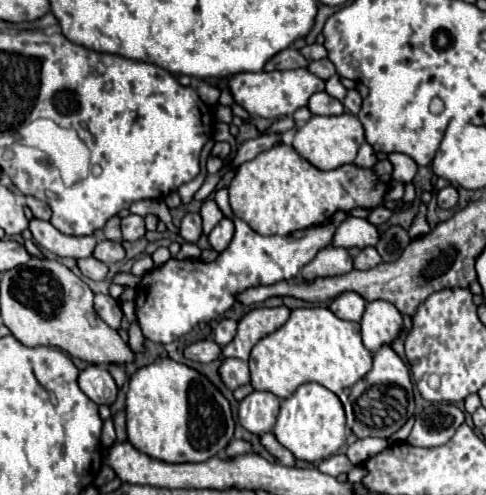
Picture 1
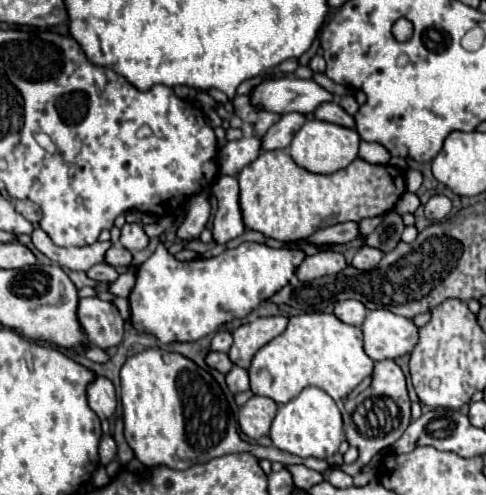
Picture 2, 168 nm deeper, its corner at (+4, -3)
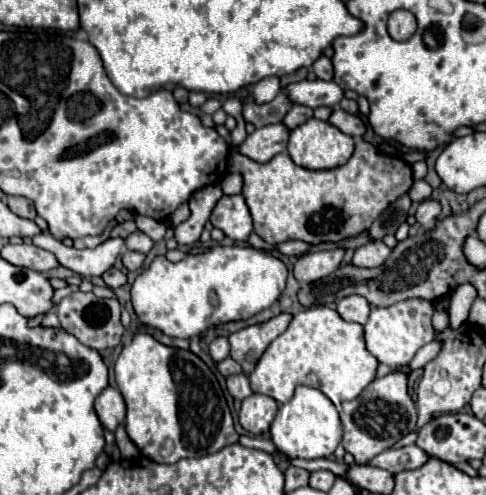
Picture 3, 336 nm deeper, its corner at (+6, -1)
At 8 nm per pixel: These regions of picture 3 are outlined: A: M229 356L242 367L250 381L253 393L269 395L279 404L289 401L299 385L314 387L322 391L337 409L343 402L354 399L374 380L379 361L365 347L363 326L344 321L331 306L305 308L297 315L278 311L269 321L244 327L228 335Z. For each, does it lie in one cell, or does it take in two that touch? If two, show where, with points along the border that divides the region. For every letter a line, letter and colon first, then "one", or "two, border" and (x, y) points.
A: two, border (293, 316), (285, 329), (259, 356), (249, 375)

